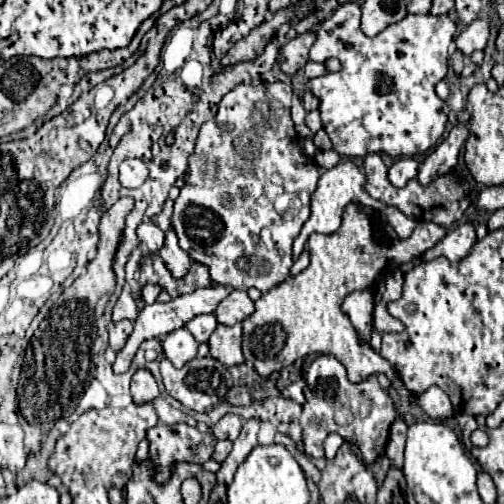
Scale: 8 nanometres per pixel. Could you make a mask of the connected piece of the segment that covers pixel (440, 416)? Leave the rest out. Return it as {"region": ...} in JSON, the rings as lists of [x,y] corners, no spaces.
{"region":[[[439,387],[427,389],[427,393],[419,395],[417,401],[423,407],[423,411],[435,421],[445,421],[445,419],[451,419],[455,415],[455,409],[453,409],[447,393]]]}

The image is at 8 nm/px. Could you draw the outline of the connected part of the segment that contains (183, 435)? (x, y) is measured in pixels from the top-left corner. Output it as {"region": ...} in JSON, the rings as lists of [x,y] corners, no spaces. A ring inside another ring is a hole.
{"region":[[[159,423],[155,425],[155,429],[149,429],[147,437],[151,441],[149,457],[159,467],[157,481],[165,481],[165,469],[169,469],[175,461],[203,465],[211,459],[215,447],[215,437],[211,433],[203,435],[187,423]]]}

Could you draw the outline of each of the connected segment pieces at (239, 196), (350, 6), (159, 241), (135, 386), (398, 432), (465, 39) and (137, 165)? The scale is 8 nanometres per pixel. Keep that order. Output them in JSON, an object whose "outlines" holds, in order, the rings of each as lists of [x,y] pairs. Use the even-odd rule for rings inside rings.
{"outlines":[[[[281,81],[265,83],[261,87],[237,85],[219,103],[215,119],[207,121],[199,131],[195,153],[189,157],[185,187],[175,201],[173,229],[179,247],[189,253],[191,261],[205,265],[211,281],[217,285],[231,285],[243,291],[255,287],[267,293],[289,277],[293,265],[291,243],[311,215],[309,203],[319,181],[319,167],[299,147],[299,135],[291,121],[291,97],[291,85]],[[281,193],[293,193],[301,201],[299,213],[291,219],[285,219],[275,211],[273,203]]],[[[345,3],[345,5],[341,5],[329,19],[325,19],[323,23],[321,23],[321,27],[319,27],[319,31],[317,31],[317,41],[313,43],[313,47],[311,47],[311,51],[309,51],[309,59],[311,61],[327,61],[327,59],[331,59],[331,57],[335,57],[335,59],[339,59],[341,61],[341,71],[337,71],[337,73],[329,73],[329,75],[325,75],[325,77],[317,77],[317,79],[311,79],[309,83],[307,83],[307,87],[309,87],[309,91],[313,91],[313,95],[321,101],[321,105],[319,105],[319,111],[321,111],[321,119],[323,119],[323,129],[327,131],[327,135],[329,135],[329,139],[331,139],[331,143],[333,143],[333,149],[337,151],[337,153],[341,153],[341,155],[345,155],[345,157],[365,157],[365,155],[369,155],[369,153],[387,153],[387,155],[391,155],[391,157],[413,157],[413,155],[421,155],[421,153],[425,153],[427,149],[431,149],[437,141],[439,141],[439,137],[443,135],[443,131],[445,131],[445,123],[447,123],[447,113],[449,113],[449,107],[447,107],[447,103],[443,103],[439,97],[437,97],[437,93],[435,93],[435,85],[441,81],[441,79],[445,79],[445,75],[447,75],[447,61],[449,61],[449,45],[451,45],[451,41],[453,41],[453,35],[455,35],[455,31],[457,31],[457,23],[449,17],[449,15],[439,15],[439,17],[435,17],[435,15],[407,15],[403,21],[399,21],[399,23],[395,23],[395,25],[389,25],[383,33],[379,33],[379,35],[375,35],[375,37],[367,37],[363,31],[361,31],[361,7],[357,5],[357,3]]],[[[145,221],[145,223],[139,225],[137,237],[155,255],[159,253],[159,249],[163,247],[163,241],[165,241],[165,233],[155,223],[151,223],[151,221]]],[[[139,369],[131,379],[131,397],[135,403],[147,403],[159,397],[159,387],[149,369]]],[[[395,423],[389,433],[389,443],[385,455],[393,461],[395,469],[403,467],[403,447],[405,447],[405,437],[407,437],[407,425],[405,423]]],[[[477,19],[455,39],[455,45],[463,55],[471,55],[473,51],[487,47],[489,35],[491,35],[489,23],[483,19]]],[[[127,159],[119,165],[119,181],[121,181],[123,187],[137,189],[145,183],[147,177],[149,177],[149,169],[139,159]]]]}

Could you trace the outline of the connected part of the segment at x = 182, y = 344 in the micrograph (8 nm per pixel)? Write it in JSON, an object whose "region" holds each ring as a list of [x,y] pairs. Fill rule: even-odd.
{"region":[[[187,327],[177,329],[175,333],[169,333],[163,339],[163,353],[175,365],[175,369],[181,369],[185,363],[195,359],[197,349],[199,349],[199,343],[195,341],[195,337],[189,333]]]}

